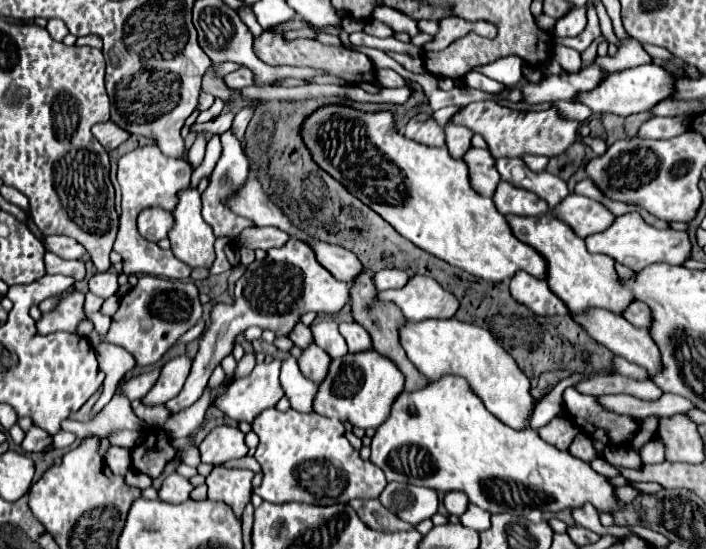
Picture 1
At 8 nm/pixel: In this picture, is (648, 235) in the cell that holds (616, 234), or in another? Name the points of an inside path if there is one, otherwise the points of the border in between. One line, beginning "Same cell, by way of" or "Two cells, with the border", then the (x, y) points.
Same cell, by way of (632, 235)

